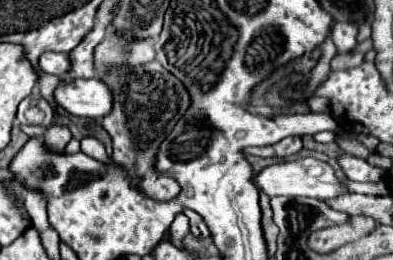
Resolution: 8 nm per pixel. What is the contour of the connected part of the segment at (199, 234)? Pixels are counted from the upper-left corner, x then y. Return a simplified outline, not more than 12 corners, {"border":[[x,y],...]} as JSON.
{"border":[[183,209],[189,217],[191,233],[197,239],[209,237],[203,217],[191,209]]}

